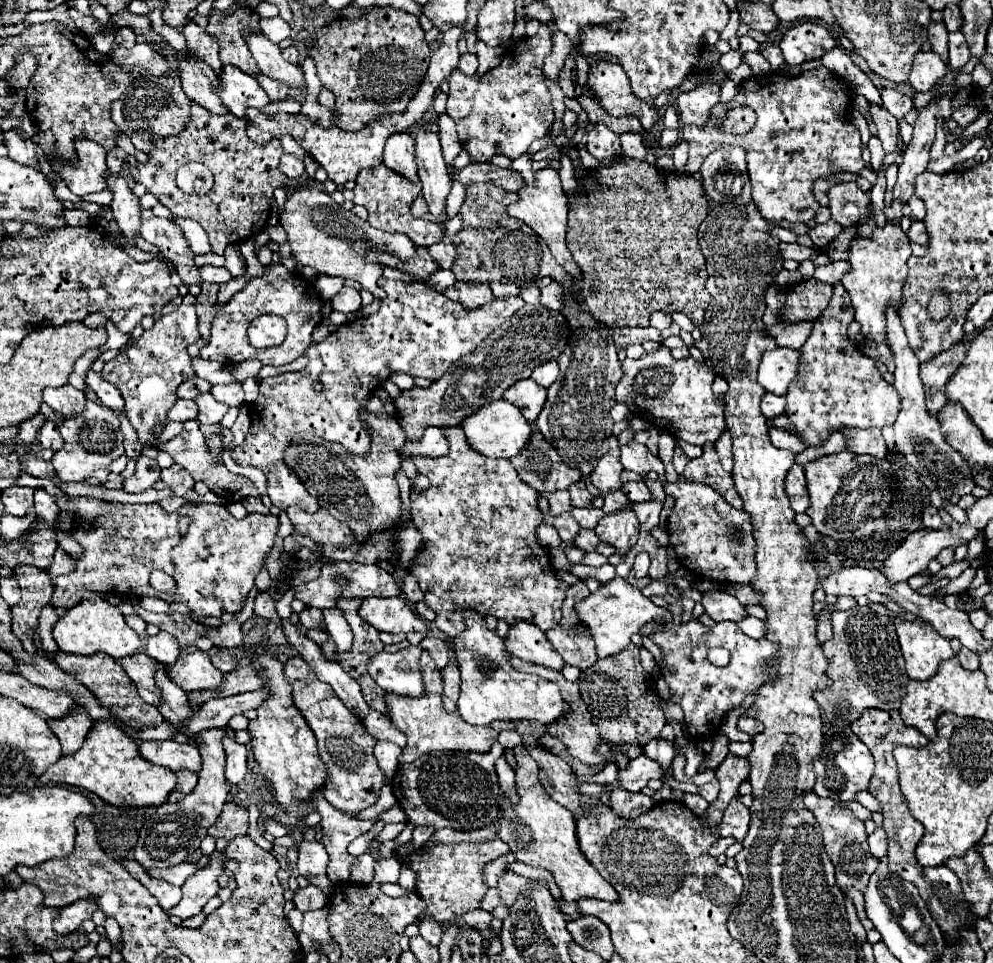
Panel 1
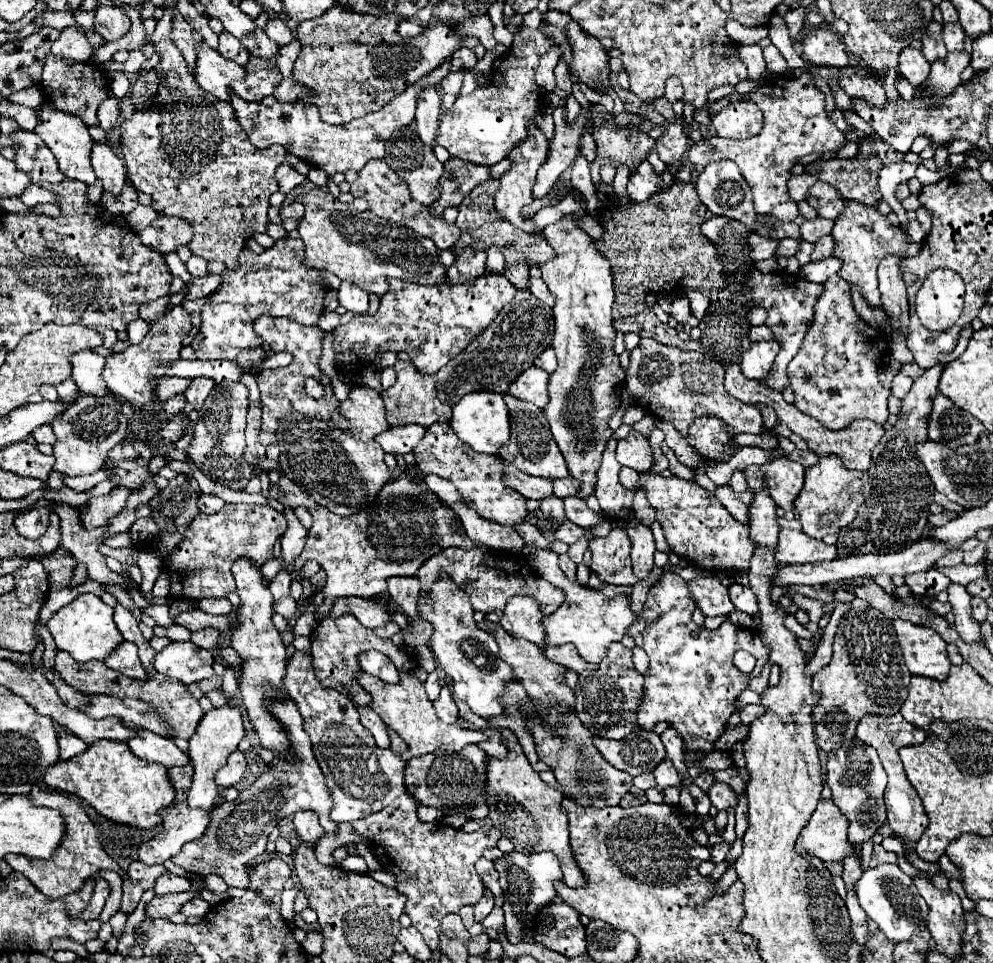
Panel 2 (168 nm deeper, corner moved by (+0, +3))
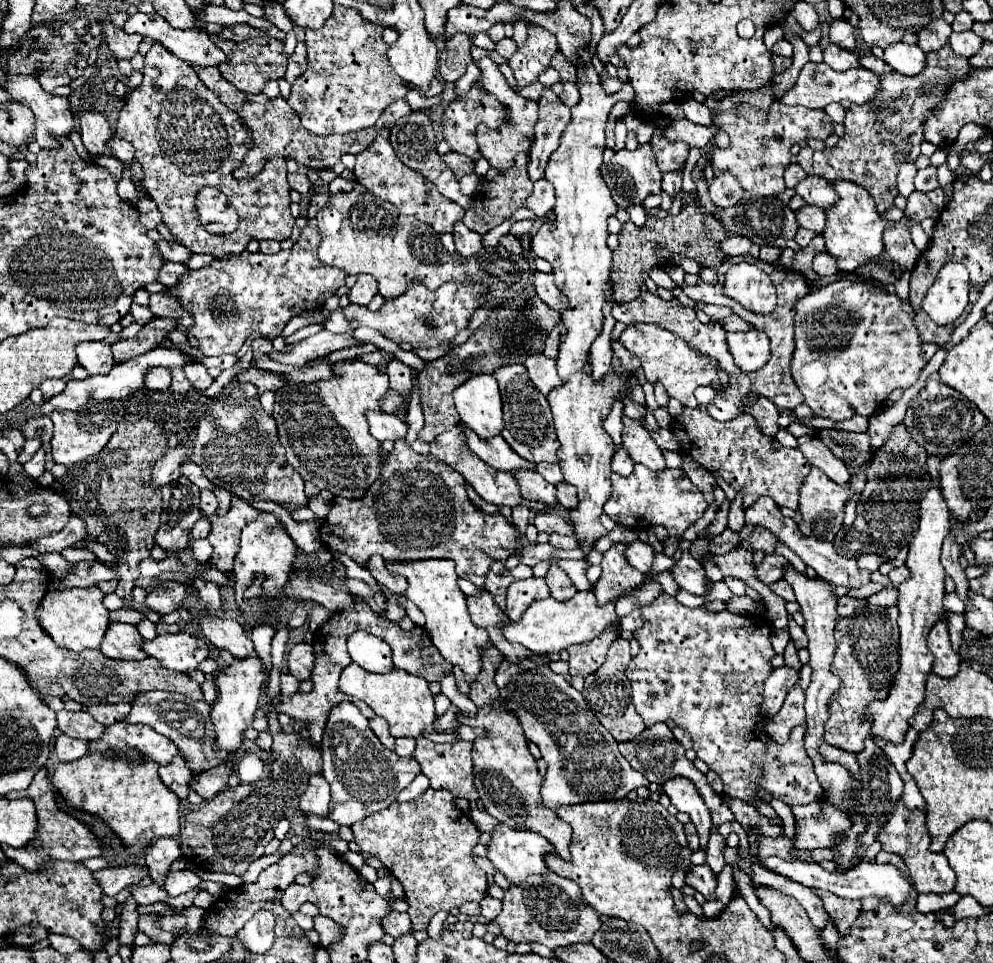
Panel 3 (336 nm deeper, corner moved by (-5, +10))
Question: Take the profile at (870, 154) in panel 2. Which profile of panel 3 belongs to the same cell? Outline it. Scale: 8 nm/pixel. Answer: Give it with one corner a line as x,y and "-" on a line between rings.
947,45
935,53
927,55
927,65
923,73
905,77
899,73
883,75
883,91
879,91
879,99
865,103
863,107
851,105
845,115
845,137
831,149
815,151
811,147
803,147
797,155
797,163
805,169
807,175
819,175
837,181
851,181
869,191
875,199
877,211
885,213
893,207
893,199
899,195
897,191
897,173
899,165
905,161
915,161
919,155
919,145
923,141
923,119
925,111
931,111
939,99
943,99
943,87
951,83
951,79
961,79
967,75
971,65
967,59
959,59
947,51

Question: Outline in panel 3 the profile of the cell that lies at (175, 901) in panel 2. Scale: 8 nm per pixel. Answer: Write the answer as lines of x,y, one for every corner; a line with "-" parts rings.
149,885
149,887
133,887
131,895
137,899
139,905
153,905
157,901
165,901
169,897
169,893
165,889
159,889
157,885

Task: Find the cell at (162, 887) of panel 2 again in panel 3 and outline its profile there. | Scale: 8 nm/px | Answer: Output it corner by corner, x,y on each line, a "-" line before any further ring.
171,871
165,879
165,889
169,891
171,897
181,895
193,887
197,887
201,883
201,879
193,873
193,871

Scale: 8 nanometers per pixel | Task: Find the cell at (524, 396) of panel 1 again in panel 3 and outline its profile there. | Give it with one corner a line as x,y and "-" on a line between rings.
537,353
537,355
527,357
525,367
527,367
529,379
533,381
533,385
535,385
543,395
549,395
549,391
551,391
553,387
559,387
561,379
559,379
559,375
557,375
555,361
553,361
553,359
547,359
547,357
543,357
541,353

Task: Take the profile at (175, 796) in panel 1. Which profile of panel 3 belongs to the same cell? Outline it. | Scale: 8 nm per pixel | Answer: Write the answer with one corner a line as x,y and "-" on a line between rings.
177,755
169,765
159,767
159,777
171,791
175,791
175,795
179,799
187,797
193,773
191,773
191,769
189,769
189,765
187,765
183,755

